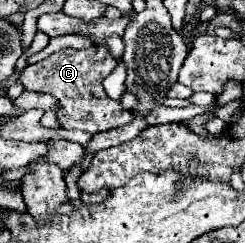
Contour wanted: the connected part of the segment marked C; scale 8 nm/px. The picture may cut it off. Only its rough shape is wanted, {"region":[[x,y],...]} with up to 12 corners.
{"region":[[63,48],[25,66],[25,90],[59,100],[63,128],[95,134],[131,120],[101,84],[117,60]]}

